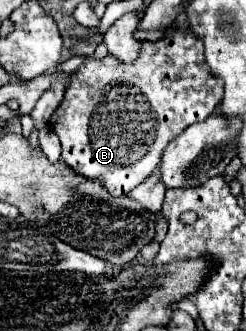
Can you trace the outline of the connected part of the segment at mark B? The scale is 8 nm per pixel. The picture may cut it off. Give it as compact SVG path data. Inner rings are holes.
M168 30L166 32L168 36L158 40L158 42L142 42L142 54L140 58L134 62L134 64L122 64L118 62L116 58L112 56L106 56L102 60L86 60L74 74L72 74L72 80L70 80L70 86L66 88L66 94L64 94L64 100L62 104L58 106L58 110L52 114L50 118L50 128L58 134L60 142L62 142L62 154L60 154L60 162L68 164L74 172L78 172L80 176L86 176L90 180L102 180L102 186L112 194L112 196L126 196L130 190L134 190L138 184L142 184L160 164L160 156L166 148L166 144L178 136L180 132L184 132L190 124L198 122L198 120L206 120L214 108L220 104L222 100L222 82L218 78L212 76L212 72L208 70L206 62L204 62L204 46L202 46L202 40L196 38L192 32L188 30Z

